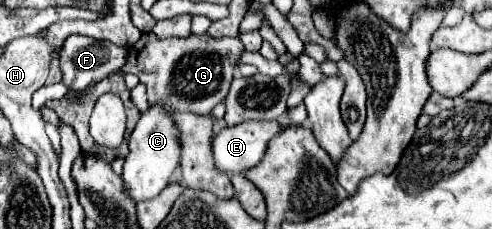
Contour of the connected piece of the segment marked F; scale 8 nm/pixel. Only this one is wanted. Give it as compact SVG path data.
M71 35L65 39L61 51L59 51L59 67L63 73L61 83L69 89L87 89L89 85L95 85L97 81L103 81L105 77L121 71L121 67L127 63L127 49L117 47L109 41L97 41L85 35Z

